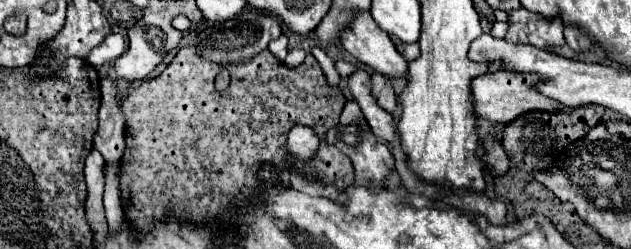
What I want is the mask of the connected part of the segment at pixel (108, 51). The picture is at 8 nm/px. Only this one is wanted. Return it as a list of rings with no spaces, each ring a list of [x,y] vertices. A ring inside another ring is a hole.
[[[112,33],[112,35],[108,35],[108,39],[104,39],[104,43],[102,43],[100,47],[96,47],[96,49],[90,51],[88,61],[98,69],[98,67],[102,67],[104,63],[112,63],[114,59],[118,59],[118,57],[124,53],[124,47],[126,47],[126,45],[124,45],[122,35]]]

